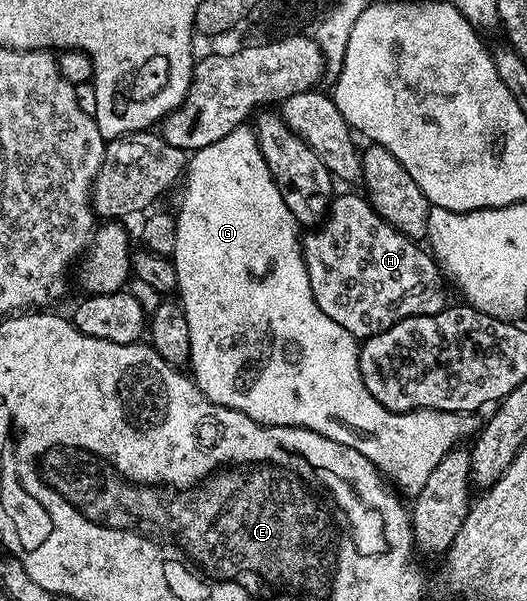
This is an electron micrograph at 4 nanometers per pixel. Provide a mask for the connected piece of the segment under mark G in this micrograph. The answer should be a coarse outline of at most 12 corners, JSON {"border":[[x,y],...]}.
{"border":[[252,127],[196,149],[171,257],[212,404],[419,494],[473,414],[395,413],[315,302]]}

